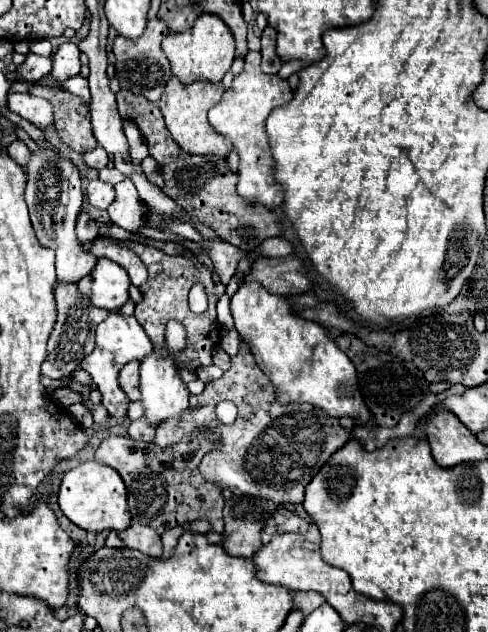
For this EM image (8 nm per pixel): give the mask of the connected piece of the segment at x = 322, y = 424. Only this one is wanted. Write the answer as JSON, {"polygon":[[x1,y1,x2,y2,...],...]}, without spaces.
{"polygon":[[241,343,239,353,231,359,231,369,223,373,221,379,207,383,205,391,201,395,191,395,189,407,185,415,179,421,163,423,163,427,157,429,157,437,161,437,161,447,169,445,171,437,183,437,191,433,191,429,207,425,207,423,217,423,215,415,215,405,219,401,233,401,239,409,239,415,233,425,213,425,221,433,221,441,215,451,207,453,199,465,201,475,209,481,215,483,221,489,231,489,233,493,243,493,243,495,259,495,259,499,271,499,279,503,303,503,305,487,313,479,313,475,323,467,323,463,333,455,333,451,341,449,349,441,349,431,345,431,339,425,339,419,329,417,323,409,307,405,307,403,289,403,283,405,279,403,275,393,275,387,267,379,267,375,259,369,259,365,253,359,253,353,247,343]]}

